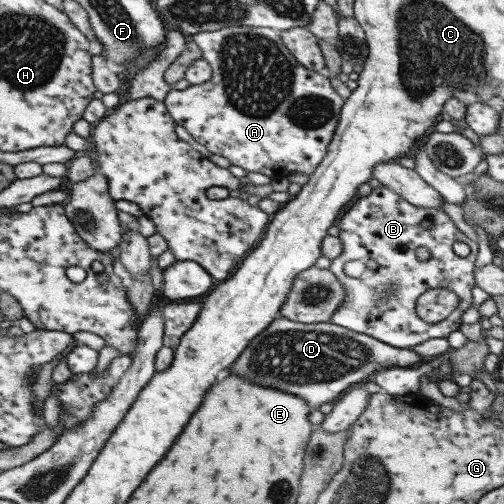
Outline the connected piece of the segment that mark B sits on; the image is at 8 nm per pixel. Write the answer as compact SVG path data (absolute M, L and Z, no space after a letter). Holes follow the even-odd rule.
M378 185L377 187L374 187L370 190L369 194L366 196L360 196L357 197L357 200L353 200L351 204L349 204L349 208L345 209L345 212L342 212L337 218L336 223L334 224L339 232L337 234L337 239L341 241L341 247L343 247L341 254L337 258L334 258L332 261L330 261L328 269L329 272L332 272L335 275L335 278L342 284L342 299L339 303L339 306L333 311L333 314L330 316L330 323L336 324L337 326L340 326L341 328L348 328L349 330L352 330L353 332L360 332L365 333L367 336L373 337L375 340L380 340L382 343L389 344L390 347L395 348L404 348L404 349L411 349L416 344L421 344L421 342L425 342L425 340L429 340L429 338L447 338L448 334L451 334L453 330L458 330L458 326L461 324L461 314L463 311L465 311L469 306L471 306L471 293L469 290L474 286L474 274L473 274L473 262L475 260L475 256L477 254L477 243L473 242L473 240L468 240L463 233L461 233L455 225L453 225L453 221L449 219L446 213L443 211L440 211L439 209L432 209L432 208L419 208L416 206L413 206L412 204L409 204L406 200L403 200L396 192L393 192L390 188L387 188L383 185ZM423 219L429 219L431 222L433 222L432 229L429 229L429 231L422 229L419 226L419 221ZM454 242L463 242L465 243L469 249L470 253L466 257L459 257L451 251L452 244ZM417 248L426 248L427 252L429 252L429 257L424 260L417 260L415 257L415 250ZM351 260L373 260L375 264L377 264L377 268L374 270L366 269L362 272L362 275L360 275L358 278L353 278L351 276L347 276L345 272L343 271L343 266L347 264L347 262L351 262ZM430 288L446 288L447 290L450 290L453 292L453 294L457 295L458 303L457 306L450 312L449 316L447 318L443 319L439 322L439 324L427 324L426 322L423 322L415 312L414 304L416 303L416 298L423 294L426 290L429 290Z

